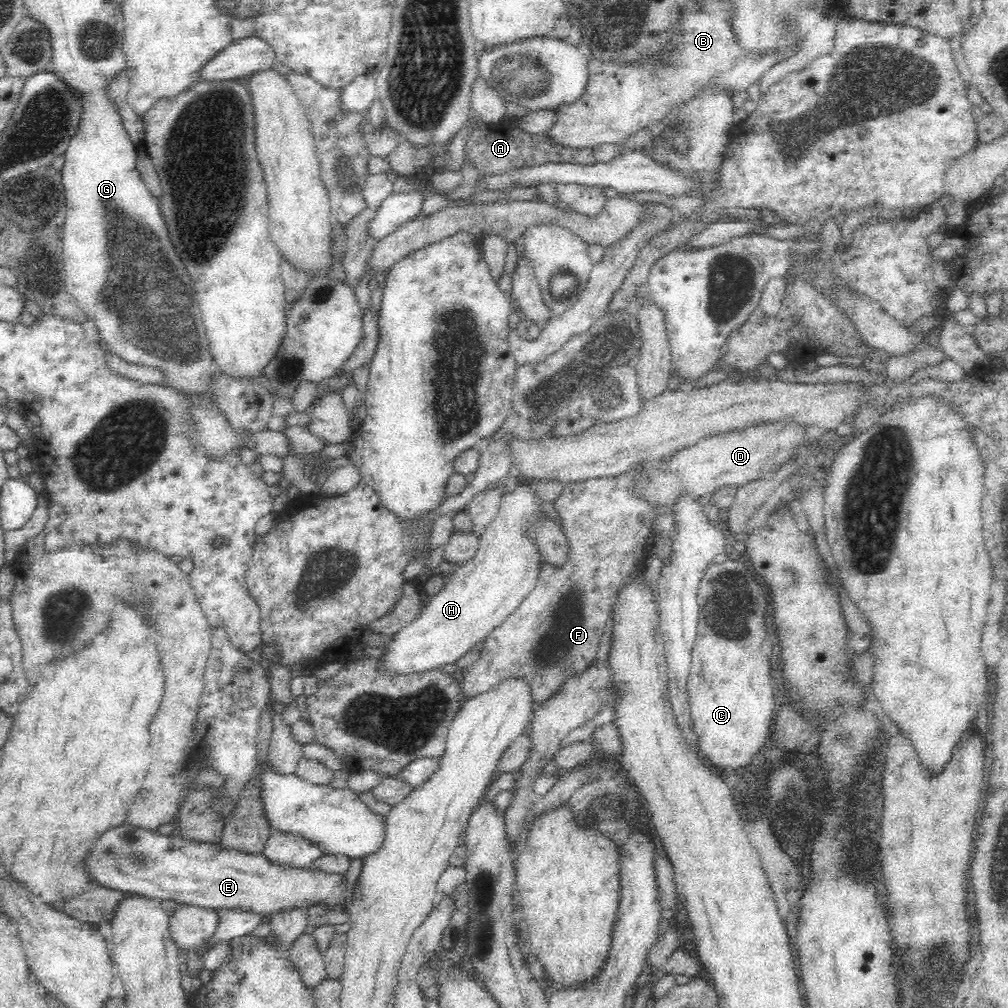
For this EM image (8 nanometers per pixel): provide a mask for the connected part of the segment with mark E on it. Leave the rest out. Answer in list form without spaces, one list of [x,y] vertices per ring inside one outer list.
[[[128,823],[121,824],[120,826],[111,828],[104,832],[102,836],[96,841],[95,849],[91,852],[91,855],[87,856],[87,866],[89,866],[89,871],[94,882],[99,885],[111,888],[112,890],[119,890],[126,893],[132,893],[134,895],[140,895],[146,899],[154,899],[160,902],[169,900],[178,903],[179,905],[190,905],[200,908],[215,910],[218,912],[220,910],[224,912],[232,912],[232,910],[240,909],[241,912],[252,912],[257,916],[262,916],[266,921],[270,916],[275,914],[282,914],[282,912],[292,912],[292,909],[297,909],[306,907],[306,910],[311,906],[318,905],[318,907],[324,907],[324,909],[342,909],[343,912],[350,914],[351,906],[353,902],[361,897],[361,892],[357,888],[357,883],[352,882],[349,884],[345,874],[336,874],[335,872],[326,872],[325,870],[320,870],[318,868],[311,868],[309,866],[282,866],[277,862],[272,862],[270,858],[266,858],[263,853],[252,853],[252,852],[240,852],[235,848],[224,848],[220,843],[210,843],[210,842],[196,842],[184,837],[176,837],[174,835],[164,835],[160,834],[158,830],[149,831],[143,828],[138,828],[132,826]]]

